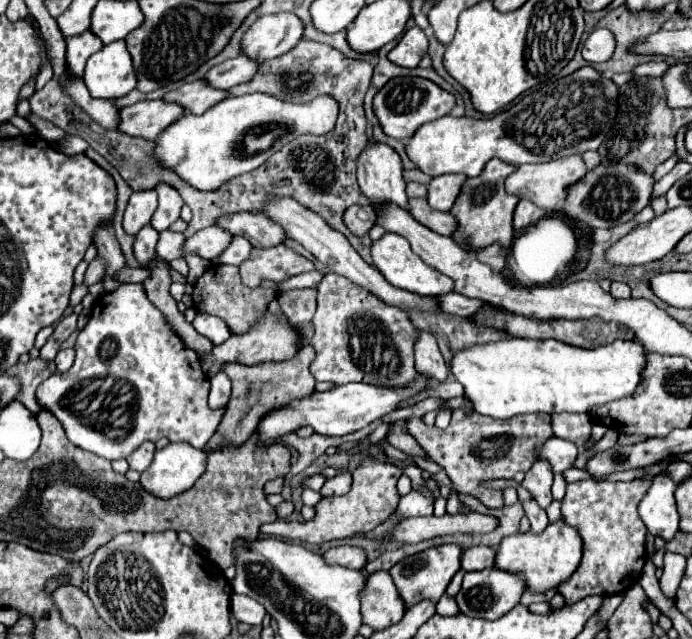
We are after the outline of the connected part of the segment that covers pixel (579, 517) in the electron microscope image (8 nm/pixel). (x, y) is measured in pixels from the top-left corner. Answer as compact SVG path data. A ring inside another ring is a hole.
M584 479L568 483L566 497L562 499L562 519L580 533L584 555L574 575L560 585L560 593L564 595L566 605L572 605L588 595L622 593L640 579L640 571L646 559L646 527L638 517L636 507L648 487L650 481L608 483Z

